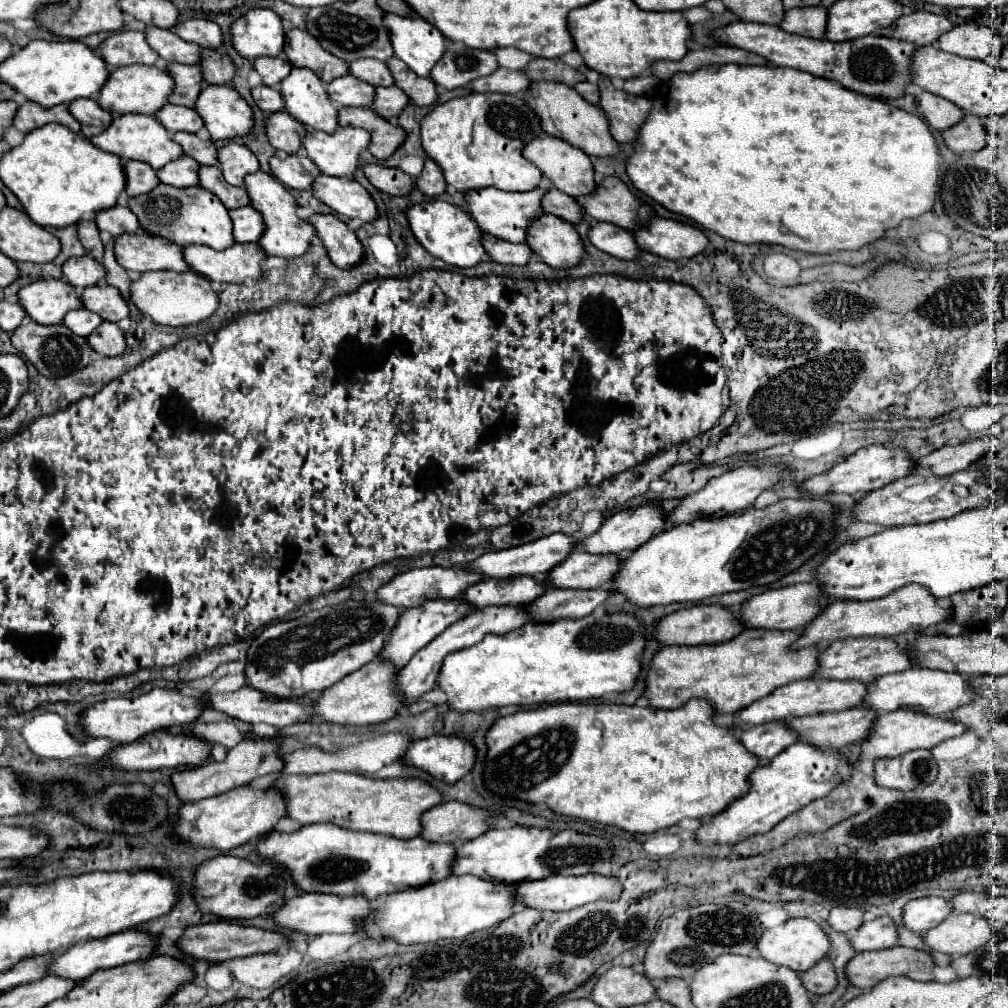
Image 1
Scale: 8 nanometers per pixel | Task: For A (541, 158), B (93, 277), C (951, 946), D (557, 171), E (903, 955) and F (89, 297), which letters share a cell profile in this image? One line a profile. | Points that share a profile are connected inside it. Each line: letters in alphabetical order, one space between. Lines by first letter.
A D
B
C
E
F

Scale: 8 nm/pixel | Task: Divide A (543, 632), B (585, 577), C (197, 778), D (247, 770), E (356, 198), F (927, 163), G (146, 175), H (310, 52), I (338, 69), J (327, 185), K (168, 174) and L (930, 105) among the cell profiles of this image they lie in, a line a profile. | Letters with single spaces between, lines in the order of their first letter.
A
B
C D
E J
F
G
H I
K
L

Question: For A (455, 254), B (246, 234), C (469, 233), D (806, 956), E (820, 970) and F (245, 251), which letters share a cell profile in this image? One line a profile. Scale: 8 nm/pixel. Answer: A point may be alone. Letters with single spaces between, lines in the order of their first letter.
A C
B
D
E
F

